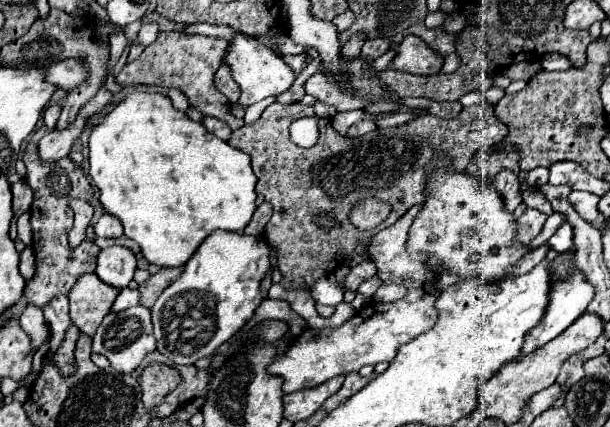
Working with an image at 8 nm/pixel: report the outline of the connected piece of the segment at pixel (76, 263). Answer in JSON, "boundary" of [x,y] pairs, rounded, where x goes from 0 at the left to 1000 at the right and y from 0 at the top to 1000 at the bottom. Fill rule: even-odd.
{"boundary":[[[46,333],[43,356],[39,356],[39,384],[43,384],[39,422],[56,450],[56,473],[49,487],[49,506],[52,506],[49,520],[52,520],[52,539],[56,539],[52,581],[59,595],[59,642],[43,665],[39,693],[49,712],[69,721],[92,689],[111,689],[111,679],[125,665],[125,656],[134,642],[157,632],[157,600],[161,600],[164,581],[154,571],[157,548],[154,548],[151,525],[161,520],[161,511],[170,501],[170,492],[161,468],[151,468],[154,445],[151,445],[141,407],[134,403],[134,393],[128,384],[121,384],[111,365],[105,365],[92,379],[72,379],[62,365],[62,342],[56,333]],[[115,464],[141,464],[157,487],[154,511],[144,529],[144,557],[125,585],[111,581],[111,543],[121,520],[121,496],[111,482]]]}

